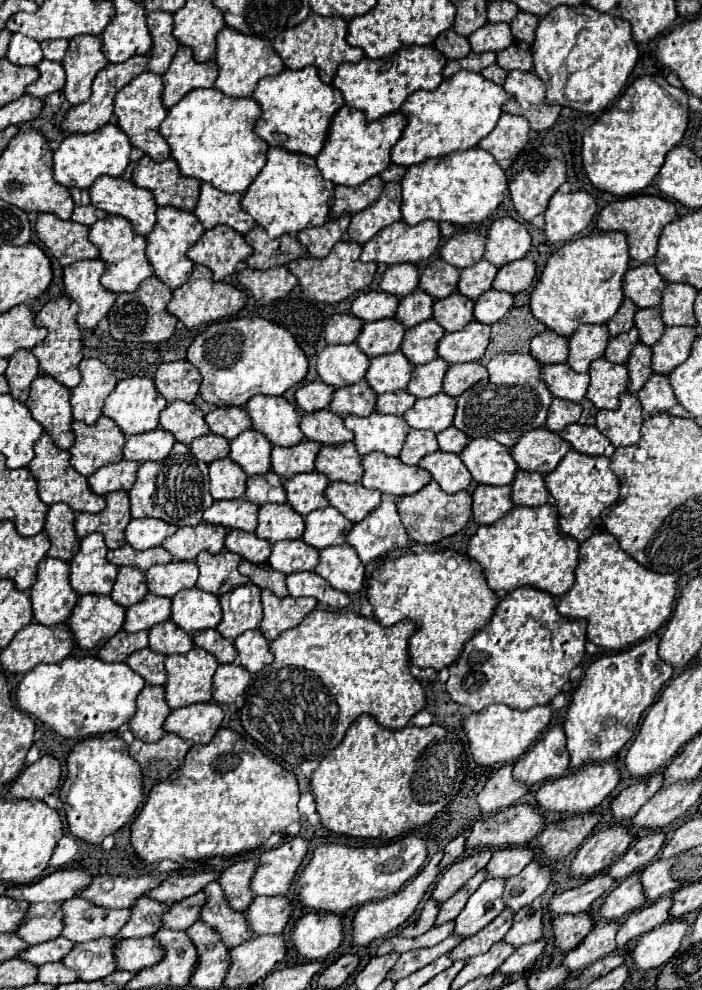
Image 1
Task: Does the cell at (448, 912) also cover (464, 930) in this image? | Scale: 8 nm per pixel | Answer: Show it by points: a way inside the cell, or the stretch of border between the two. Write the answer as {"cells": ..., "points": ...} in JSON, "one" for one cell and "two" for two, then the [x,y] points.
{"cells":"two","points":[[454,921],[463,911],[463,908],[465,908],[469,898],[488,877]]}

